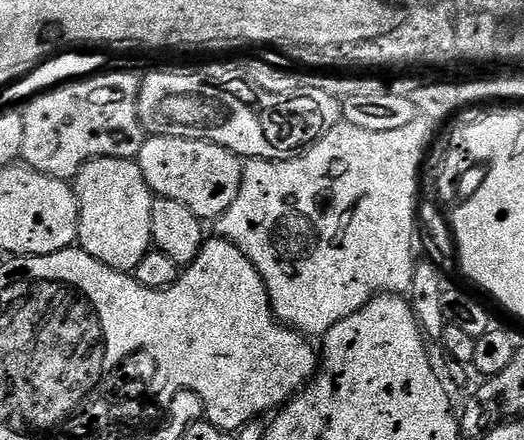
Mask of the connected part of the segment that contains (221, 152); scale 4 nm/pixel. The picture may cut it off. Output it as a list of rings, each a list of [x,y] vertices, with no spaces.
[[[149,135],[136,159],[150,193],[159,198],[180,200],[203,220],[217,220],[236,200],[242,183],[243,159],[220,144],[188,140],[180,136]]]

